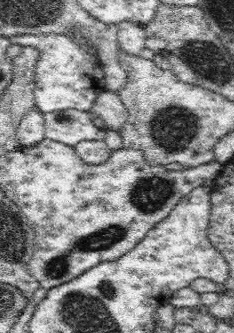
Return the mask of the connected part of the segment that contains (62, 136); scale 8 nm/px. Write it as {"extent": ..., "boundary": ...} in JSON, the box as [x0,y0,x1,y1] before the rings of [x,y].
{"extent":[44,110,102,146],"boundary":[[[79,110],[47,111],[44,118],[45,138],[75,146],[83,139],[100,139],[102,132],[93,120],[91,114]]]}

